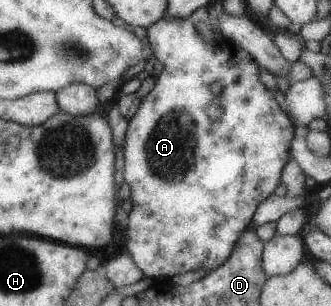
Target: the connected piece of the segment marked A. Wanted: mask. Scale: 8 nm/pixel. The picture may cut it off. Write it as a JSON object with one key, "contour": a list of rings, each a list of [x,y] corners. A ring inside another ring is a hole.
{"contour":[[[160,18],[145,29],[147,34],[147,42],[152,49],[153,61],[162,64],[162,70],[155,79],[154,87],[140,99],[138,110],[130,120],[127,120],[126,138],[123,146],[123,182],[126,182],[130,187],[130,201],[132,208],[127,216],[127,227],[125,228],[125,251],[128,252],[130,258],[134,260],[136,267],[140,268],[143,276],[157,279],[168,279],[175,274],[182,274],[190,270],[204,270],[214,272],[216,268],[220,268],[232,252],[238,236],[246,231],[251,226],[254,210],[258,208],[258,204],[262,200],[266,200],[270,196],[276,186],[281,184],[281,172],[284,164],[290,160],[290,141],[293,137],[294,127],[292,122],[276,104],[272,91],[260,82],[260,71],[258,64],[254,58],[242,50],[240,46],[231,43],[225,39],[223,35],[219,41],[208,44],[198,30],[194,28],[191,18]],[[214,82],[220,82],[221,89],[219,93],[213,94],[210,86]],[[217,104],[220,110],[220,116],[216,119],[211,119],[206,111],[209,105]]]}

